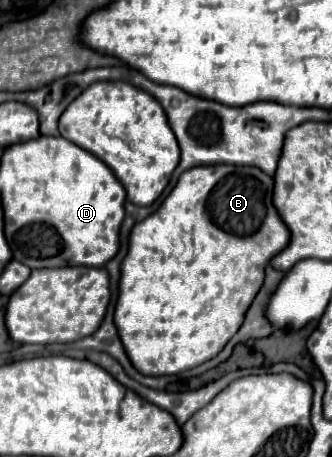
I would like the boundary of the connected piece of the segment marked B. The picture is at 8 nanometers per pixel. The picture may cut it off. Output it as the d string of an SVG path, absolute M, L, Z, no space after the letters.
M216 164L216 166L194 166L192 170L186 170L176 188L168 194L168 198L162 202L162 206L150 214L146 220L138 222L130 232L130 246L128 254L122 262L122 278L120 278L120 296L116 302L116 328L120 334L120 340L130 354L128 358L132 364L146 376L164 376L164 374L178 374L190 368L196 368L208 360L212 360L226 344L228 340L238 332L238 328L244 322L244 316L260 292L264 284L264 268L270 262L272 256L276 256L280 250L284 250L290 242L290 230L280 218L274 202L272 202L272 190L274 190L274 178L264 174L260 168L254 166L232 166L232 164Z

